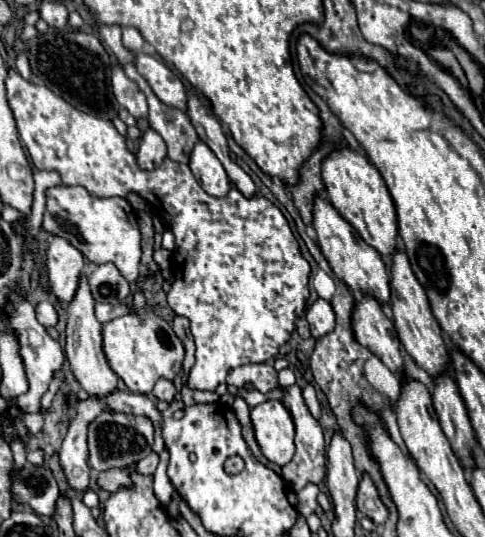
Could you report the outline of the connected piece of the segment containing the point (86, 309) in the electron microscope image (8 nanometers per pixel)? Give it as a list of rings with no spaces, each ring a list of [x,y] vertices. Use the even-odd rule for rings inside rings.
[[[85,275],[81,277],[81,285],[77,289],[75,299],[71,301],[69,309],[67,309],[67,343],[65,343],[65,355],[71,363],[71,371],[75,375],[75,379],[79,381],[79,385],[83,387],[83,391],[89,397],[103,397],[107,393],[111,393],[117,387],[117,375],[113,373],[113,369],[107,365],[107,357],[103,353],[103,333],[101,333],[101,323],[95,319],[93,313],[93,297],[87,285]]]

